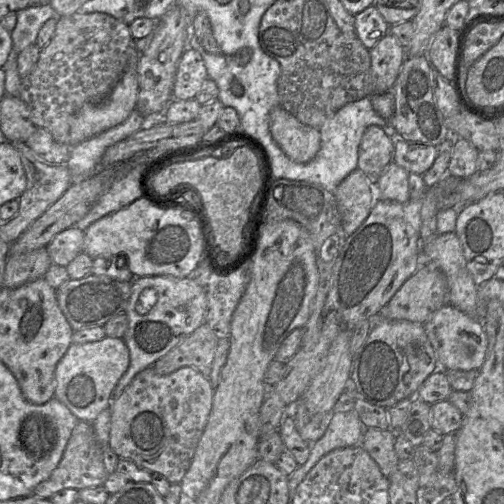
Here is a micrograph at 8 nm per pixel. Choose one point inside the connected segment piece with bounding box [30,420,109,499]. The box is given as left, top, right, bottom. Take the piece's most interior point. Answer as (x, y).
(82, 466)

